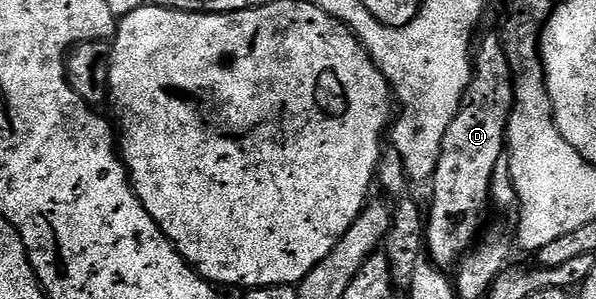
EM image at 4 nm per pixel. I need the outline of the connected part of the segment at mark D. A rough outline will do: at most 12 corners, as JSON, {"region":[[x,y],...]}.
{"region":[[496,33],[443,136],[424,245],[449,268],[478,241],[513,110]]}

